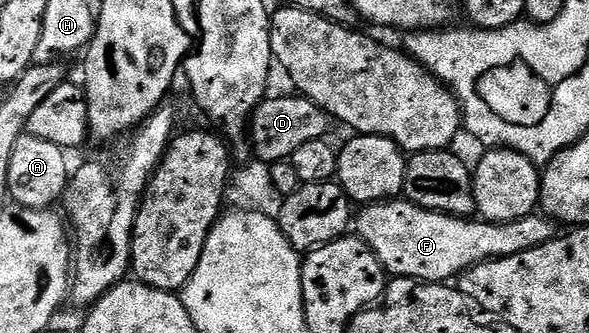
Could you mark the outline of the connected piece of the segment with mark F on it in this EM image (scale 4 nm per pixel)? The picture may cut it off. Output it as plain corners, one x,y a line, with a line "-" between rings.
395,199
361,206
356,213
356,235
380,259
387,274
446,283
482,261
520,255
520,251
532,251
532,247
548,243
556,235
556,225
538,211
524,219
497,225
495,221
450,217
447,213
422,209
405,199

